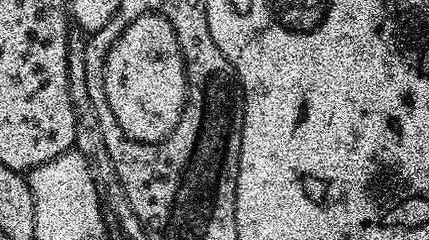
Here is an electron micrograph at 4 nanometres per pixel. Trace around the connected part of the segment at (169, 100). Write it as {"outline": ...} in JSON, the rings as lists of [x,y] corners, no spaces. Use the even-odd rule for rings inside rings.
{"outline":[[[129,18],[114,32],[105,53],[107,58],[100,68],[103,81],[99,90],[102,100],[105,100],[105,108],[108,108],[109,116],[112,117],[114,127],[121,132],[122,139],[143,146],[151,142],[149,138],[163,136],[175,124],[183,100],[183,72],[179,48],[175,46],[175,38],[169,27],[159,18]]]}

